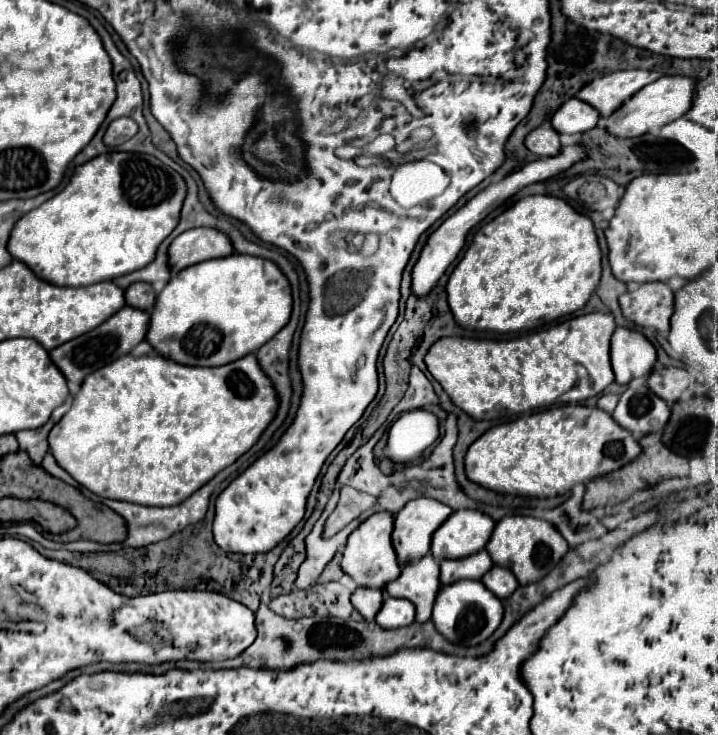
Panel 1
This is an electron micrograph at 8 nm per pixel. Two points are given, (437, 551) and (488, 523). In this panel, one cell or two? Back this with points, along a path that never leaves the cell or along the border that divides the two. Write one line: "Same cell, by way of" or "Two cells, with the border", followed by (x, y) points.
Same cell, by way of (436, 545), (459, 517)

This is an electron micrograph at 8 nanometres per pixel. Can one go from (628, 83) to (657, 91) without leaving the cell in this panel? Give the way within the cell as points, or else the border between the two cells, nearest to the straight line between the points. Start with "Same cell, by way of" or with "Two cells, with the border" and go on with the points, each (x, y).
Two cells, with the border (617, 109), (624, 102), (629, 101), (631, 97), (634, 97), (638, 90), (650, 85), (652, 82), (658, 81), (658, 78), (661, 78), (663, 75)

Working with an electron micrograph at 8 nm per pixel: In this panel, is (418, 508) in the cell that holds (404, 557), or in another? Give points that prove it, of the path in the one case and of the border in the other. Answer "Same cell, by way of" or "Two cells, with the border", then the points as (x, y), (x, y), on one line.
Same cell, by way of (413, 540), (413, 522)

